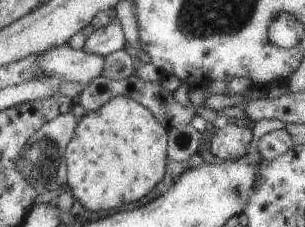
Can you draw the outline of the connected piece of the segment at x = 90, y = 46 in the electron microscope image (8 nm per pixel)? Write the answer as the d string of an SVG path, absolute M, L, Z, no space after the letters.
M117 18L112 23L109 22L106 27L97 29L89 37L86 37L82 50L88 54L107 57L113 51L124 48L125 44L124 31L119 18Z

